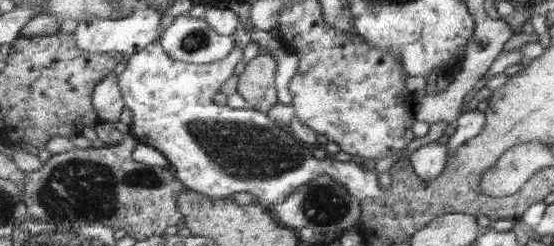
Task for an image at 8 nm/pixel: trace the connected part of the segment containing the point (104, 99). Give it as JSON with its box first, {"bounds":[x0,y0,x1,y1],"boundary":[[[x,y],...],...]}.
{"bounds":[92,73,126,123],"boundary":[[[110,73],[106,79],[102,79],[92,95],[94,111],[98,113],[102,121],[116,123],[120,121],[126,101],[122,95],[119,76]]]}

